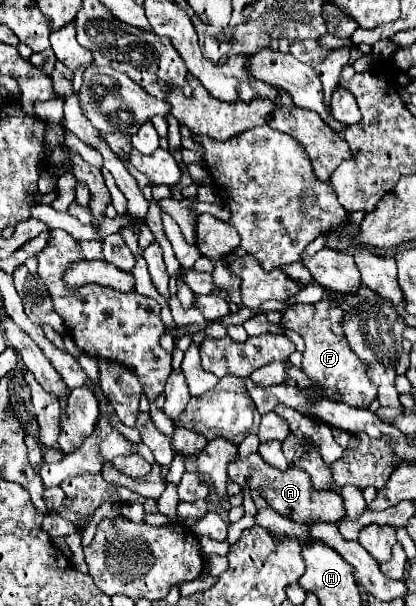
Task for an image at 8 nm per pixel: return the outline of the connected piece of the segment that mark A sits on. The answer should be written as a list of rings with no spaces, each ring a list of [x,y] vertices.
[[[258,453],[249,454],[247,458],[237,458],[237,462],[229,464],[228,476],[239,486],[249,488],[263,488],[263,498],[269,502],[271,508],[275,508],[281,516],[291,518],[295,522],[313,524],[313,522],[337,522],[341,516],[345,516],[345,500],[335,490],[315,490],[309,482],[309,474],[291,466],[287,472],[281,472],[273,466],[269,466]]]

